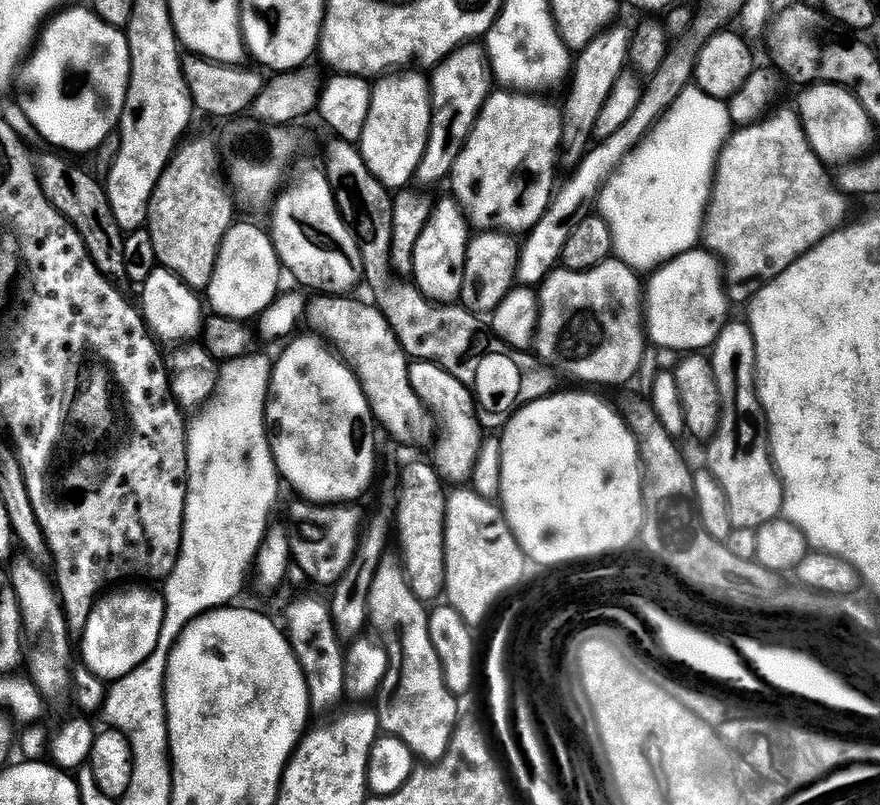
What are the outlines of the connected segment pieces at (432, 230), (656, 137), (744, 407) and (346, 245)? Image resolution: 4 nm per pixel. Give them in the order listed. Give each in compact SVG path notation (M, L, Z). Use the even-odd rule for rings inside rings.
M447 199L435 201L430 218L426 222L426 230L422 230L422 238L418 238L418 246L414 246L412 255L411 279L416 289L437 306L456 304L459 301L470 239L470 225L465 220L460 205L455 199Z
M695 86L686 87L682 94L678 94L678 98L657 120L648 135L615 165L614 171L598 192L598 212L609 226L615 259L637 274L651 274L661 264L667 264L683 252L693 251L701 243L704 213L712 198L716 165L720 163L720 151L733 131L732 113L725 101Z
M747 323L725 324L710 349L710 359L720 391L722 414L716 438L706 448L706 468L718 486L722 486L722 494L726 494L726 506L730 506L733 529L757 529L783 513L784 481L776 473L772 449L768 447L768 425L764 419L764 407L756 392L754 334Z
M320 170L308 172L290 188L277 195L270 227L272 245L276 247L287 275L289 272L302 287L313 288L316 294L343 296L355 293L355 288L361 287L364 275L360 246L336 208L328 177Z

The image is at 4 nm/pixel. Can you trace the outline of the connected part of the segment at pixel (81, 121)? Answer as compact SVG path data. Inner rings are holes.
M71 7L61 11L59 14L53 15L51 19L47 21L46 27L39 33L38 43L35 45L34 51L27 57L23 67L19 69L18 88L20 84L20 108L24 111L25 118L36 127L37 134L40 135L42 139L49 140L49 142L56 147L53 149L63 150L65 153L92 152L95 148L103 146L104 139L106 139L111 132L113 135L113 133L119 129L120 119L124 113L124 107L126 106L128 83L130 82L130 46L128 45L127 35L125 35L121 29L110 26L106 22L102 22L102 18L98 18L91 7L70 8Z

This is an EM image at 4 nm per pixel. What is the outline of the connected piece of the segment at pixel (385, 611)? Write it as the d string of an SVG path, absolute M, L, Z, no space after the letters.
M385 554L380 559L368 594L367 619L380 631L380 636L386 643L387 672L381 681L378 699L380 698L380 727L387 735L396 736L406 746L410 746L413 757L424 762L435 762L444 756L453 731L458 723L456 716L457 697L446 686L444 671L440 665L438 654L434 650L434 642L430 642L428 633L428 613L425 601L418 599L414 590L408 584L408 575L404 573L404 565L399 555Z

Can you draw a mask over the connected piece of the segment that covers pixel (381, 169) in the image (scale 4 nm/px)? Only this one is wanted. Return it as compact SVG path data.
M408 70L403 74L388 74L384 78L388 84L383 84L380 79L375 84L380 88L380 100L382 104L373 104L370 102L370 114L366 122L366 130L362 134L358 145L360 153L364 156L366 166L389 190L404 190L409 187L408 183L413 183L418 166L424 157L424 151L428 145L428 135L432 125L432 90L427 79L420 76L421 73L416 70Z

